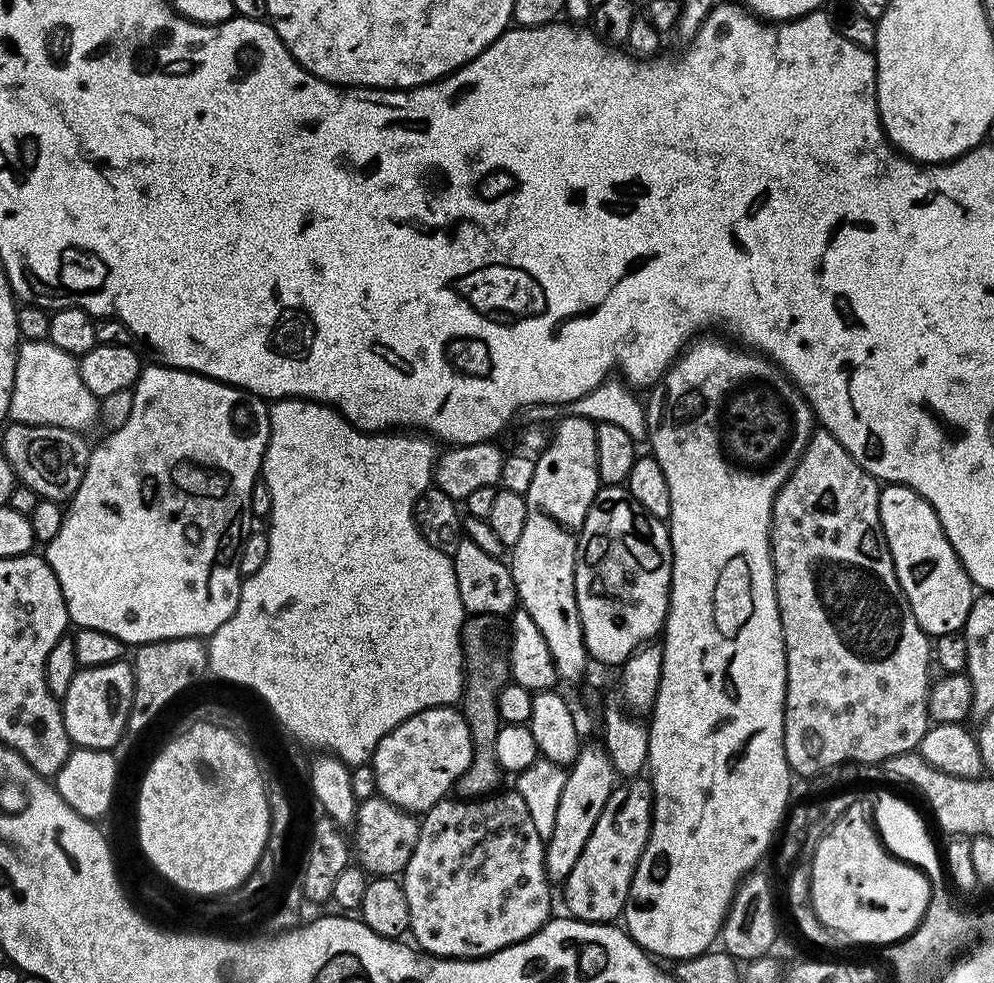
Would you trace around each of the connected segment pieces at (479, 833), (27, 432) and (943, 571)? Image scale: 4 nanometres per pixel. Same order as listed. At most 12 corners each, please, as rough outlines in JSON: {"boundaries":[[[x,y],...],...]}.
{"boundaries":[[[516,790],[423,813],[404,867],[429,956],[489,956],[553,915]],[[9,423],[2,451],[37,497],[78,490],[90,444],[62,426]],[[880,490],[896,577],[930,638],[960,632],[974,585],[934,506]]]}

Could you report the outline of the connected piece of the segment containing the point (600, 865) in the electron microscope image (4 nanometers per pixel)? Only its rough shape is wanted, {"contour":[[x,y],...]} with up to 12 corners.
{"contour":[[652,786],[612,789],[563,881],[567,915],[615,921],[652,825]]}

